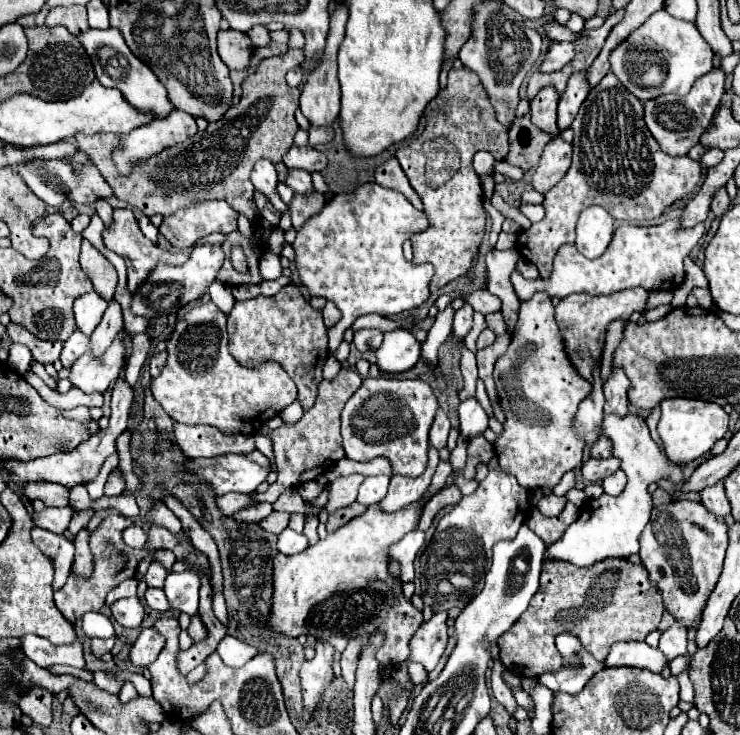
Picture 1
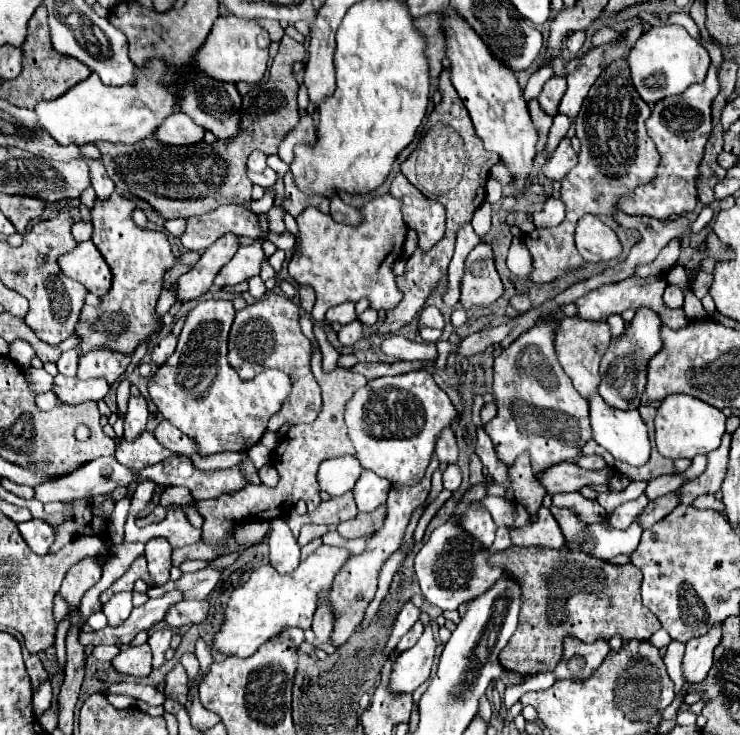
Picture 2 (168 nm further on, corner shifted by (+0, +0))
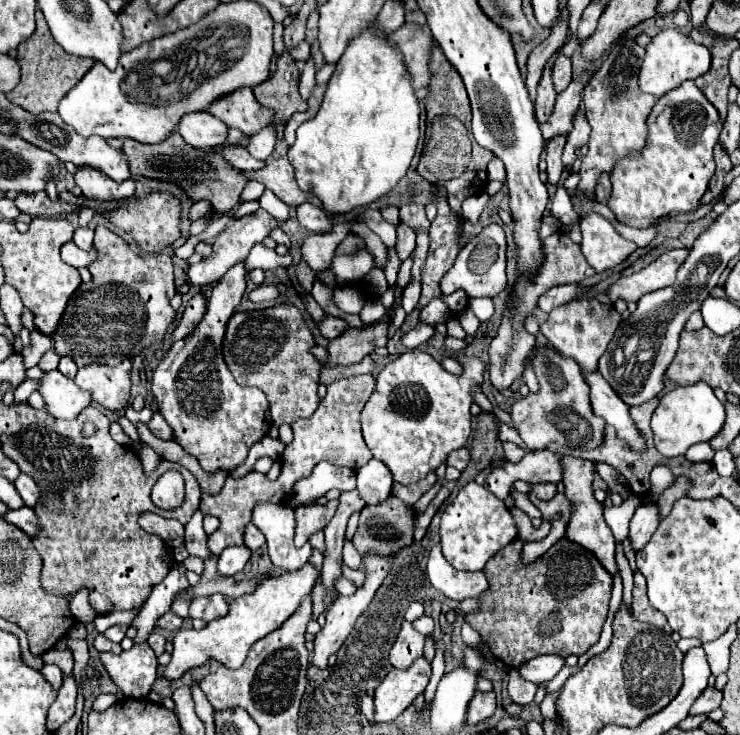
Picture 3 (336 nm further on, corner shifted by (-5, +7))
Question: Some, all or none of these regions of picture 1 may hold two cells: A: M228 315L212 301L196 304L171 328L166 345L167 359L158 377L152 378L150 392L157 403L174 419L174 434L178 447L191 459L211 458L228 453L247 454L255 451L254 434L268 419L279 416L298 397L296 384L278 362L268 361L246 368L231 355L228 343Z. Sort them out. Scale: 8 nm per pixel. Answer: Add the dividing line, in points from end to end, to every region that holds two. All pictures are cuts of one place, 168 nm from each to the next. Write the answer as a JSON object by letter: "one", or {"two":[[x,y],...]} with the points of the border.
{"A":{"two":[[175,422],[213,425],[225,433],[253,434]]}}

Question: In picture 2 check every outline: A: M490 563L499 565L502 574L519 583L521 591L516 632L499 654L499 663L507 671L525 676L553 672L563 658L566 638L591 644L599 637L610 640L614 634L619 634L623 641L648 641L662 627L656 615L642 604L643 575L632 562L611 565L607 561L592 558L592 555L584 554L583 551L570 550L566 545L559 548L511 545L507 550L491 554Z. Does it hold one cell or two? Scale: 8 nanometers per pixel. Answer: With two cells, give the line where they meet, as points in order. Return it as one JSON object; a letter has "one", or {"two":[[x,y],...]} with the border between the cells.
{"A":"one"}

